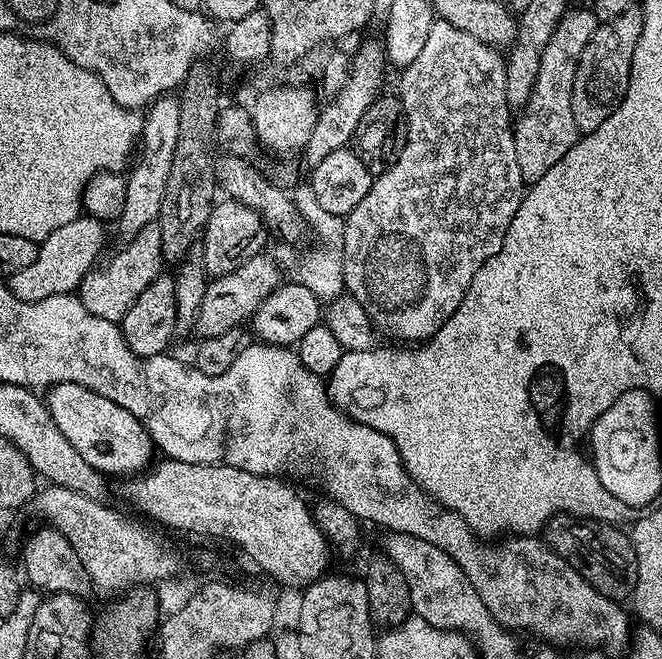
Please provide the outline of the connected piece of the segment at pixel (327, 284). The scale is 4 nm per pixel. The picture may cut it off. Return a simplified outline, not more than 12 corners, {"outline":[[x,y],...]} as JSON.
{"outline":[[311,183],[291,193],[328,248],[274,252],[283,275],[321,302],[345,295],[345,217],[329,214]]}

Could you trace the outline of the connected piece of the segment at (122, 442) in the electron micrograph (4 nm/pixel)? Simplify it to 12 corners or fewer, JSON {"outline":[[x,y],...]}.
{"outline":[[77,384],[46,403],[70,446],[105,474],[153,463],[142,422]]}

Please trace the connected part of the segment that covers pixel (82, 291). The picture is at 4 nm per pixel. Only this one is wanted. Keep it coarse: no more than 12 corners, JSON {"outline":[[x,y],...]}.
{"outline":[[159,223],[93,266],[82,306],[117,322],[165,267]]}

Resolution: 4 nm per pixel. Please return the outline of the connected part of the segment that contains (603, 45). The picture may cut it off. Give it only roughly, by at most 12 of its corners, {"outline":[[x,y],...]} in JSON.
{"outline":[[644,18],[597,23],[574,74],[577,133],[624,99]]}

